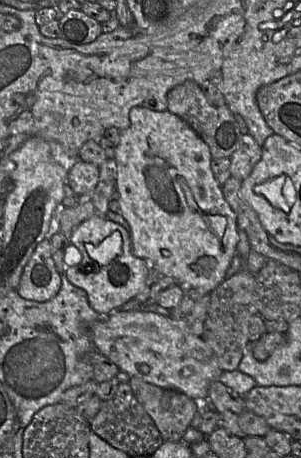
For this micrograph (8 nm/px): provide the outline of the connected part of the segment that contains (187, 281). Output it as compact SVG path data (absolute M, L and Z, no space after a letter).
M135 106L131 108L129 117L130 126L120 131L120 141L116 146L115 191L119 194L118 201L120 214L129 224L132 252L136 257L145 259L149 262L152 268L173 277L177 281L177 284L182 287L211 293L226 279L227 269L236 254L239 233L236 214L224 198L222 187L216 180L211 169L211 161L213 158L210 149L202 138L185 121L168 110L154 111L146 107Z

